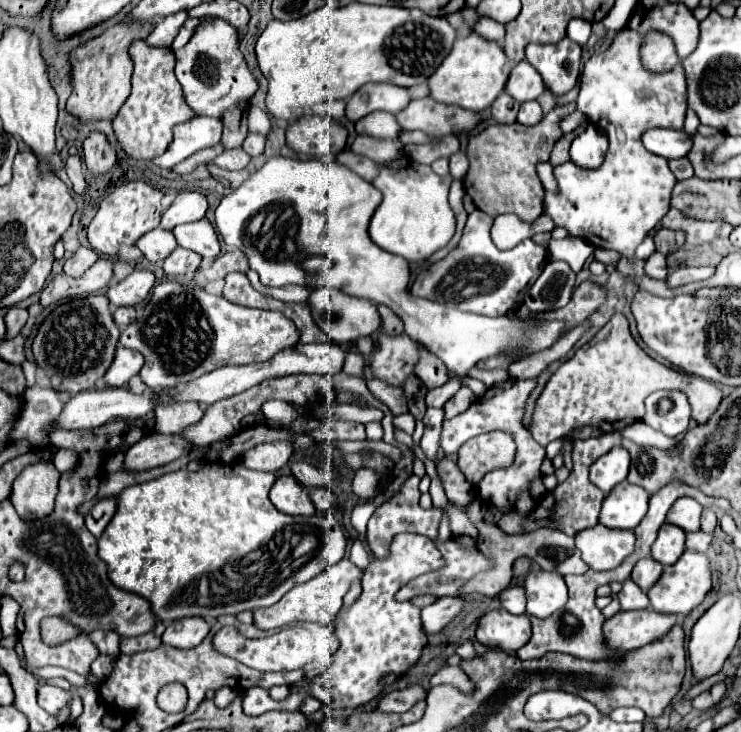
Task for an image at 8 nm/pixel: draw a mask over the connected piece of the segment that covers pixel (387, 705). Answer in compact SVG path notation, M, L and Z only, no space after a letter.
M412 684L404 690L394 690L388 692L386 696L382 696L382 700L378 702L378 710L382 712L408 712L416 702L426 700L428 690L420 684Z

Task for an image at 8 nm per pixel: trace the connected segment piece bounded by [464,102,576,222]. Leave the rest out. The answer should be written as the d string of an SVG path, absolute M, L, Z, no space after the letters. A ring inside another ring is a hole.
M570 102L550 110L536 126L522 126L518 122L494 124L476 136L470 136L466 146L470 168L464 178L464 190L472 198L476 208L490 214L492 218L512 212L524 222L534 222L542 214L544 202L544 186L538 178L536 166L540 162L548 162L552 146L564 136L564 132L560 130L560 120L574 110L576 102Z

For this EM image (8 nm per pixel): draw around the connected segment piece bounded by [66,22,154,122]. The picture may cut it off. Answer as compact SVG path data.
M122 22L114 28L106 30L102 36L88 40L84 46L72 52L72 96L68 98L68 112L80 116L84 122L114 118L130 94L130 76L134 70L134 62L128 54L128 48L136 40L146 40L152 32L152 24L140 22Z

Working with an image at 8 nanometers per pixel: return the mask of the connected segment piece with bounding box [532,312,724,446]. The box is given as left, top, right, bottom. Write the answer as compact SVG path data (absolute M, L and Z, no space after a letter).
M616 312L588 344L578 348L576 354L560 364L560 368L552 374L536 402L532 434L540 446L546 446L548 442L564 438L572 430L578 430L586 424L600 430L606 426L606 432L620 432L624 426L630 426L644 416L644 400L656 390L684 392L698 424L704 424L724 398L722 390L714 382L676 372L652 360L632 338L626 316Z

